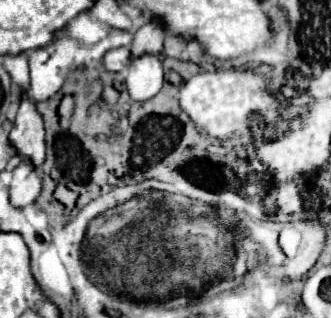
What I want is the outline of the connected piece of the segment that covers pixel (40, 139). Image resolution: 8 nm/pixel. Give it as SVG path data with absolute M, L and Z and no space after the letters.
M20 94L20 108L10 130L10 142L18 154L26 154L32 164L44 162L44 124L36 110L36 102L28 94Z

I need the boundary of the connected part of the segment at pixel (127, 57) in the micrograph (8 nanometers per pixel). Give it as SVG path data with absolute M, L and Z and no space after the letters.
M128 46L116 48L104 56L104 68L110 72L120 72L126 66L130 66L130 62L132 62L132 52Z

